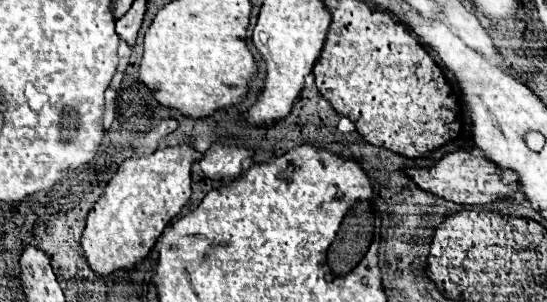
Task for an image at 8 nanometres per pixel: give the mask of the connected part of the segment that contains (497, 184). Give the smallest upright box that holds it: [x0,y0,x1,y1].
[406,149,518,205]

